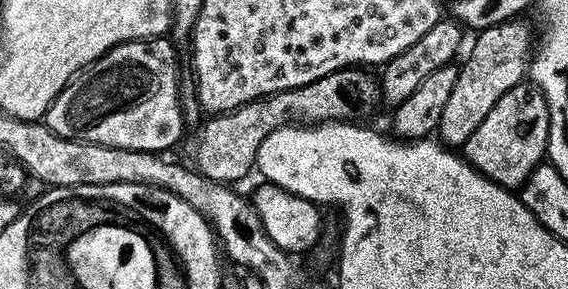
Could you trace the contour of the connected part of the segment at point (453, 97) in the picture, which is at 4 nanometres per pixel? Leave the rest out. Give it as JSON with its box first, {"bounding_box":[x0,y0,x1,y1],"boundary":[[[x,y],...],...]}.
{"bounding_box":[436,19,534,149],"boundary":[[[513,19],[481,30],[465,63],[461,64],[458,81],[446,101],[445,112],[436,133],[439,142],[450,149],[461,148],[469,140],[486,114],[494,109],[499,98],[504,97],[514,85],[525,80],[534,53],[534,35],[522,23]]]}

